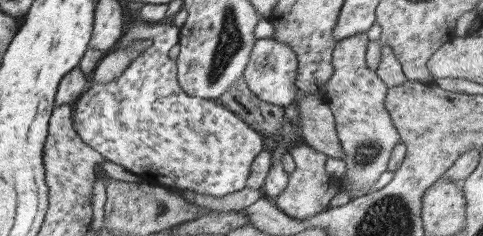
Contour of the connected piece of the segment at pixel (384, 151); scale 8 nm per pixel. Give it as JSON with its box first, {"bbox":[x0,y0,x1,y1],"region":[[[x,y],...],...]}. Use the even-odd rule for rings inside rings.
{"bbox":[325,32,408,198],"region":[[[367,32],[340,40],[332,52],[334,71],[325,85],[325,100],[334,117],[346,164],[345,173],[339,178],[341,190],[344,190],[345,184],[351,186],[352,192],[348,194],[354,198],[369,193],[379,176],[388,170],[389,159],[395,145],[400,142],[400,136],[385,109],[386,94],[388,87],[399,86],[408,80],[397,54],[390,46],[382,47],[376,70],[369,68],[366,61],[369,43]]]}

